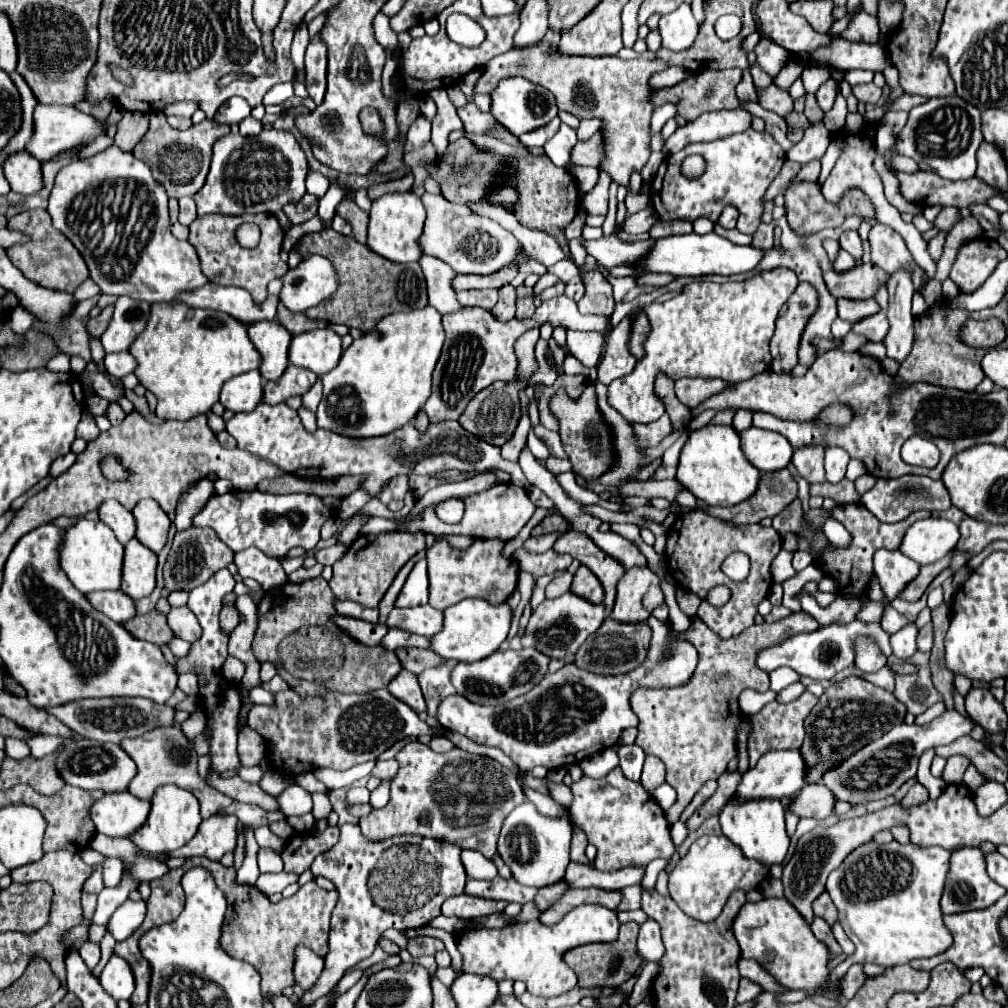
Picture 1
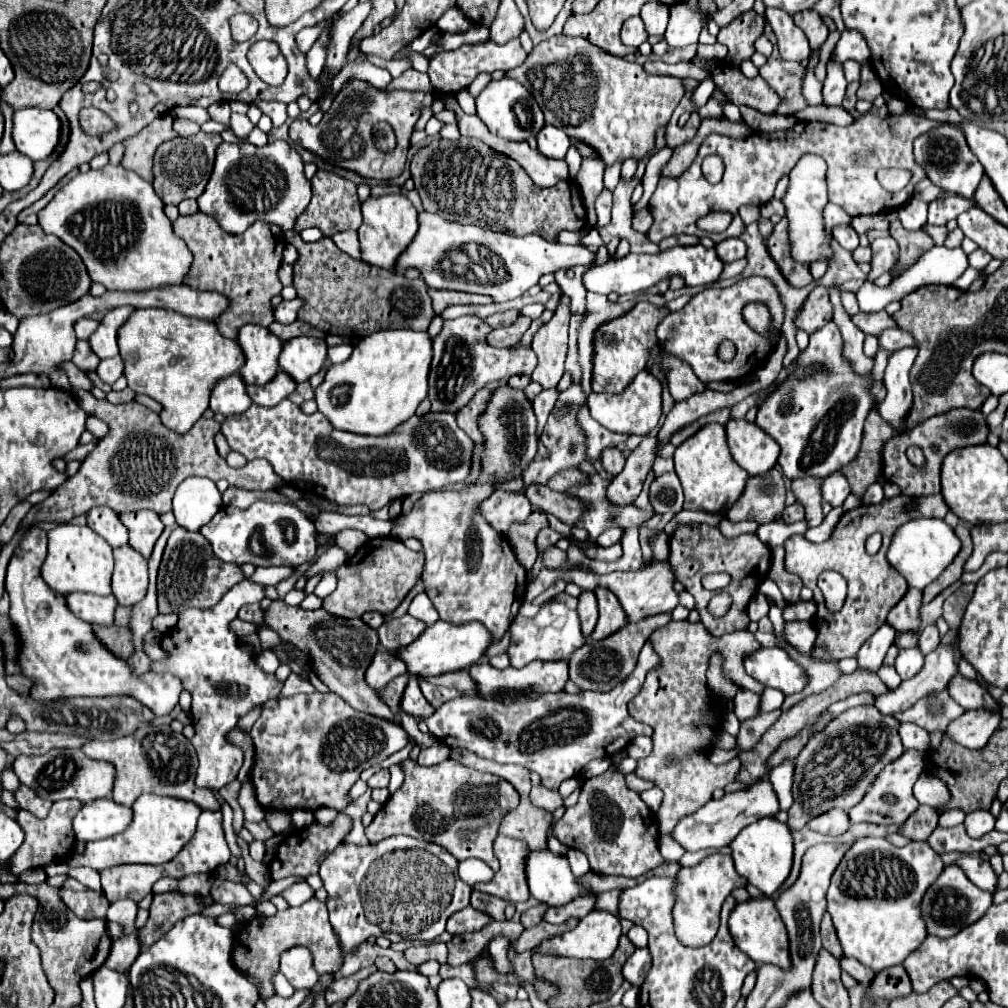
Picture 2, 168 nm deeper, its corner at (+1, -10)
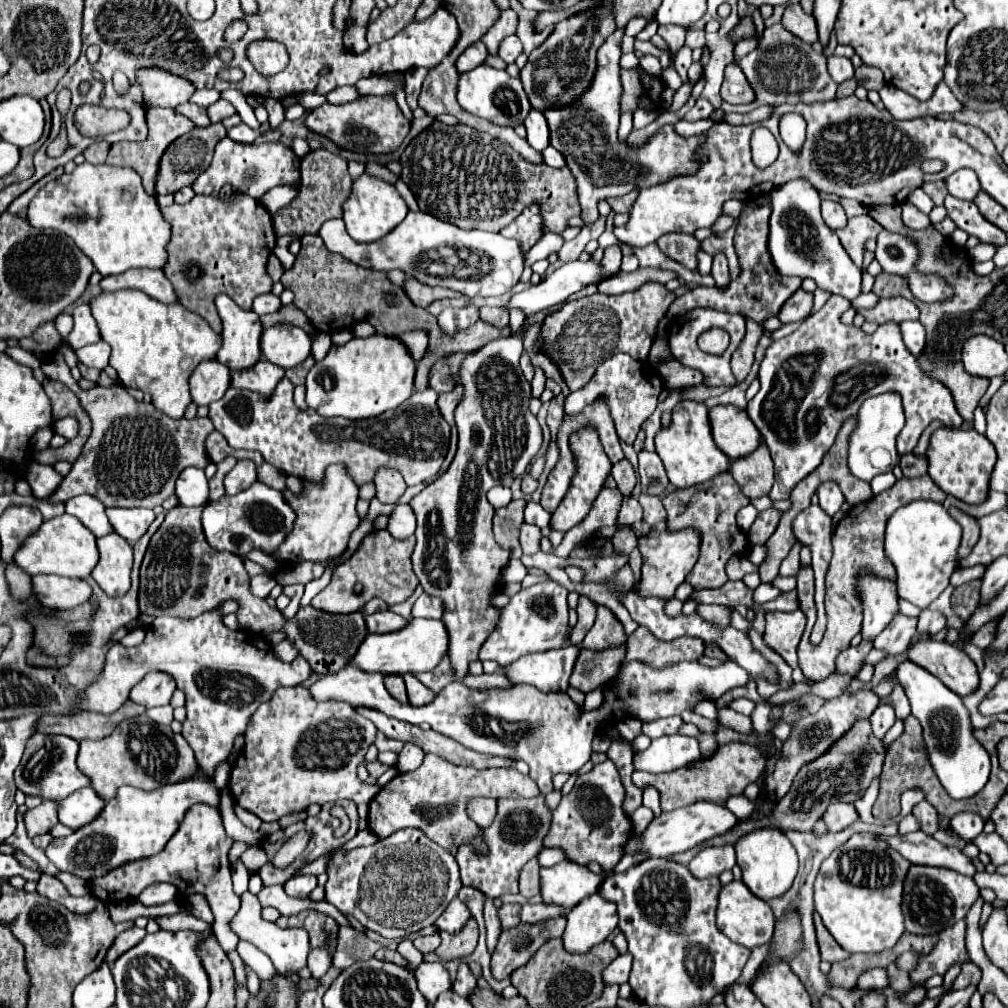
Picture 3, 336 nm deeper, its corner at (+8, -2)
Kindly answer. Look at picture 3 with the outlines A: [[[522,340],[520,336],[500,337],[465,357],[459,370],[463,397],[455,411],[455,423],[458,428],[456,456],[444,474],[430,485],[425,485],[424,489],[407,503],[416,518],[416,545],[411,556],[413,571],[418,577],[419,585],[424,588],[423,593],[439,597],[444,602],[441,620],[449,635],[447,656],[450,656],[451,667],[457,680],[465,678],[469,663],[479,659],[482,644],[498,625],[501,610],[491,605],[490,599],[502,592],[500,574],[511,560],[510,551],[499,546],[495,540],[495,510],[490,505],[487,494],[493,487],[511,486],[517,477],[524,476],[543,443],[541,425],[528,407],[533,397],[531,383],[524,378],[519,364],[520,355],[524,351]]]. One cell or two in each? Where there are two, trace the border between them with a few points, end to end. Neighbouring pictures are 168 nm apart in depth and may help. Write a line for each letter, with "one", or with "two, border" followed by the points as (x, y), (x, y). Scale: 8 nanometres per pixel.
A: one

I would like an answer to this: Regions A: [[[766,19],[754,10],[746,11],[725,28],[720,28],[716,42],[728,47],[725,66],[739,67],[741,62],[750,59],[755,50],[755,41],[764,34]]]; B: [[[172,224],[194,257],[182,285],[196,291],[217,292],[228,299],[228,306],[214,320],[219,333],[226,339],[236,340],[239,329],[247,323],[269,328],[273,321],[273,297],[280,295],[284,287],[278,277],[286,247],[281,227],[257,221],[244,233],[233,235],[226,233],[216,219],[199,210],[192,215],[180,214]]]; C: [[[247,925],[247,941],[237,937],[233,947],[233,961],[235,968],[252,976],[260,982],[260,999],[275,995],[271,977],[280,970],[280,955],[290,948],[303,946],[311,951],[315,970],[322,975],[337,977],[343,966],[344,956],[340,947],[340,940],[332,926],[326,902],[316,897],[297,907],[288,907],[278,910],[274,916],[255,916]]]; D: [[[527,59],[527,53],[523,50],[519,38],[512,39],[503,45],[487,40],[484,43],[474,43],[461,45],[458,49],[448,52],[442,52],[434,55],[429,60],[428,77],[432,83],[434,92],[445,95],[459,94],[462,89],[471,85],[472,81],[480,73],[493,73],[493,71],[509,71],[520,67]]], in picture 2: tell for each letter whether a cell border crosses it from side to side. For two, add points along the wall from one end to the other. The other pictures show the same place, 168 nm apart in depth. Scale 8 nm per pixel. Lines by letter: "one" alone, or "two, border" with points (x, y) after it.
A: one
B: one
C: one
D: one

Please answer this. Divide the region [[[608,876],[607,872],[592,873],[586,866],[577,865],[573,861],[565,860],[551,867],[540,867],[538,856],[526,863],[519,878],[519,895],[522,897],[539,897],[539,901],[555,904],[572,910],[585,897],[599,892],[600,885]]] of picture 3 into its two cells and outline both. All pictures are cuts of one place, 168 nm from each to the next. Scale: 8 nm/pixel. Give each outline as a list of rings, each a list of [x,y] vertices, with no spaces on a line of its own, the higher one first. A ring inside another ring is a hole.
[[[538,856],[533,857],[526,863],[519,878],[519,895],[522,897],[539,897],[540,885],[539,885],[539,870],[540,864]]]
[[[565,860],[539,870],[539,901],[572,910],[585,897],[599,892],[607,872],[592,873],[586,866]]]

